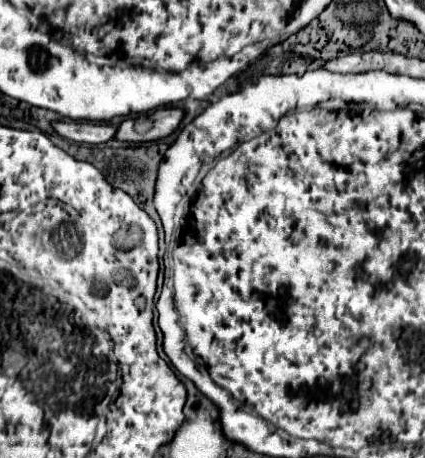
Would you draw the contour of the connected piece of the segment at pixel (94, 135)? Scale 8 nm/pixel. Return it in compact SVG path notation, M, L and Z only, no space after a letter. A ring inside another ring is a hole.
M57 121L53 123L53 129L77 143L107 143L109 139L115 137L117 133L117 125L109 125L109 123L75 123L75 121Z

